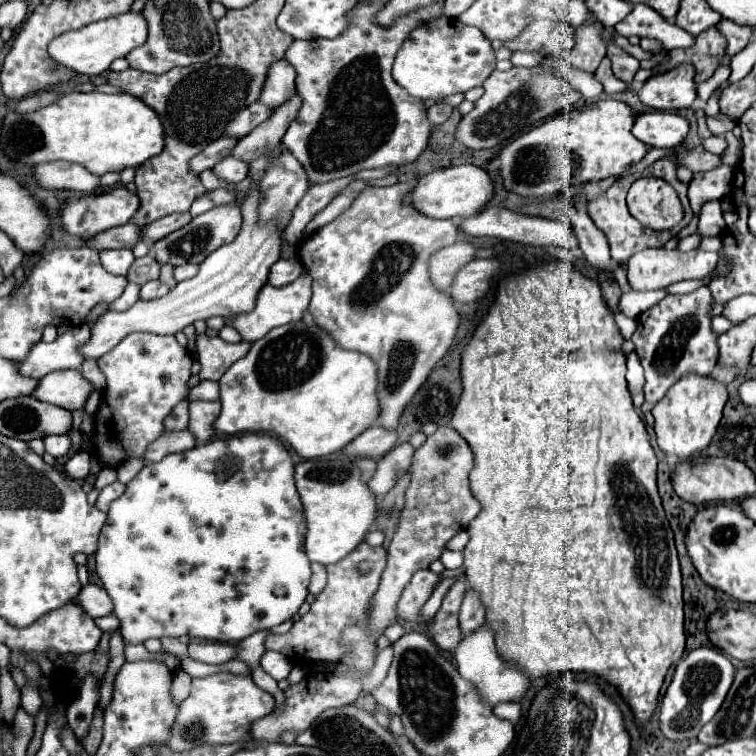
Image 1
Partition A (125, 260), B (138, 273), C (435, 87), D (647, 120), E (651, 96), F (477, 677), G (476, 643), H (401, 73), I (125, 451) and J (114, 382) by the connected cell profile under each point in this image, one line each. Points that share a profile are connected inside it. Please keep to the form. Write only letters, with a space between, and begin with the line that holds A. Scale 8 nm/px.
A
B
C H
D
E
F G
I J

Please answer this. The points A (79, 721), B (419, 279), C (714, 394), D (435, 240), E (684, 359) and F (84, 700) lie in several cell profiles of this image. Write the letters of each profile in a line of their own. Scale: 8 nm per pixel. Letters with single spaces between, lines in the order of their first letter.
A F
B D
C
E

